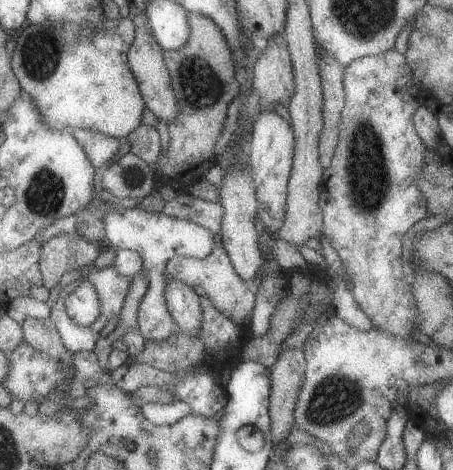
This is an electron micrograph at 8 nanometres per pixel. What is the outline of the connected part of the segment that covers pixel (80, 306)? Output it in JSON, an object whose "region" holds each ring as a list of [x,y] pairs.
{"region":[[[82,281],[66,301],[69,319],[79,326],[91,325],[100,314],[100,301],[97,292],[88,281]]]}

